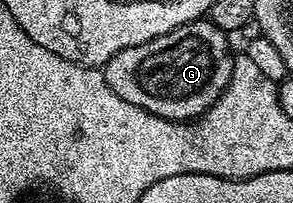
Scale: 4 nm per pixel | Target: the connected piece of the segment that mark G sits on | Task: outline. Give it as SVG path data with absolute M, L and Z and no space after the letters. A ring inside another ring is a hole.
M209 18L195 19L152 41L144 41L144 45L120 49L120 53L106 62L104 74L117 95L140 109L148 109L148 113L179 121L201 119L232 77L235 56L230 55L230 43L226 39L229 39L227 32L221 31Z

